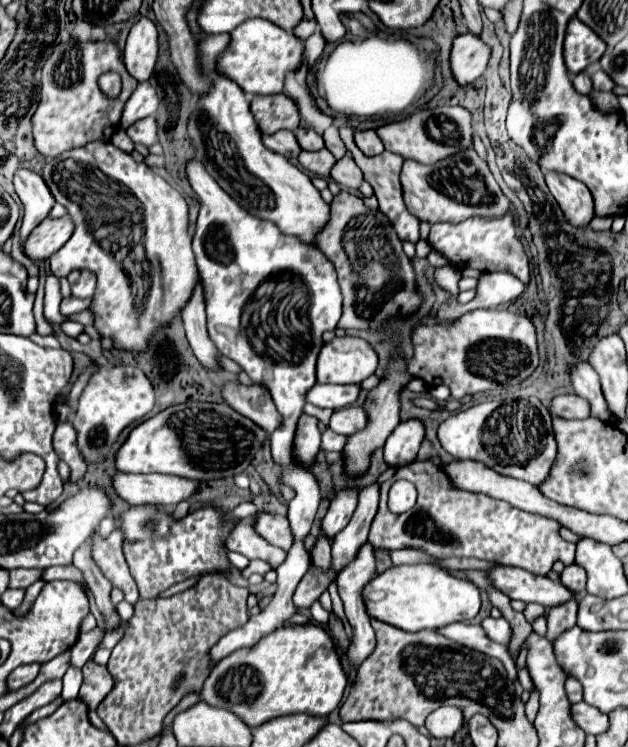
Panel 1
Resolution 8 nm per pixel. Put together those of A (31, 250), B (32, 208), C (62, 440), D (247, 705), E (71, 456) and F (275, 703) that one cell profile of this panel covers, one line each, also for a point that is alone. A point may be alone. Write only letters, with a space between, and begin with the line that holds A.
A
B
C E
D F

